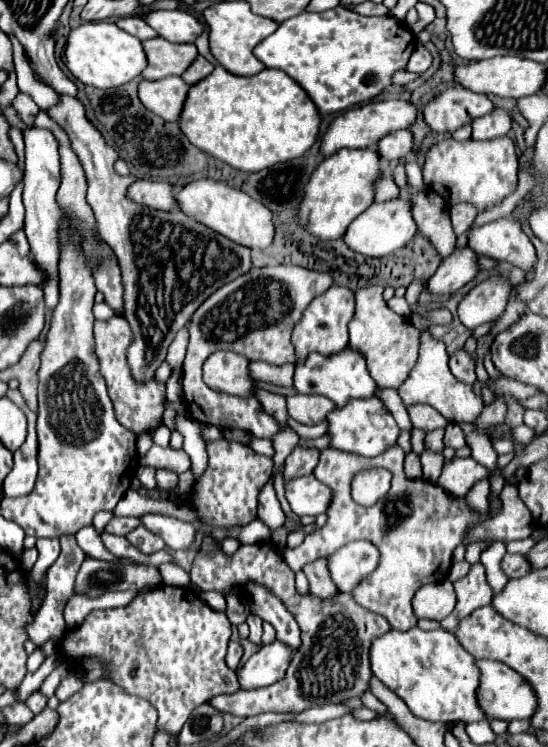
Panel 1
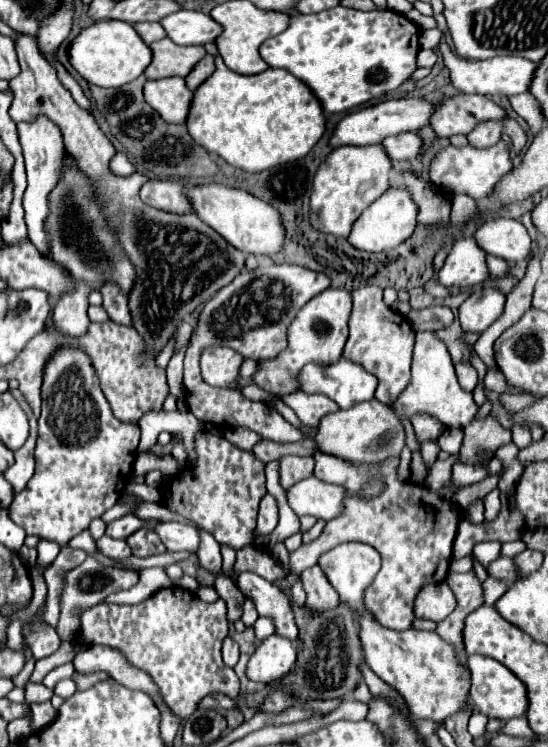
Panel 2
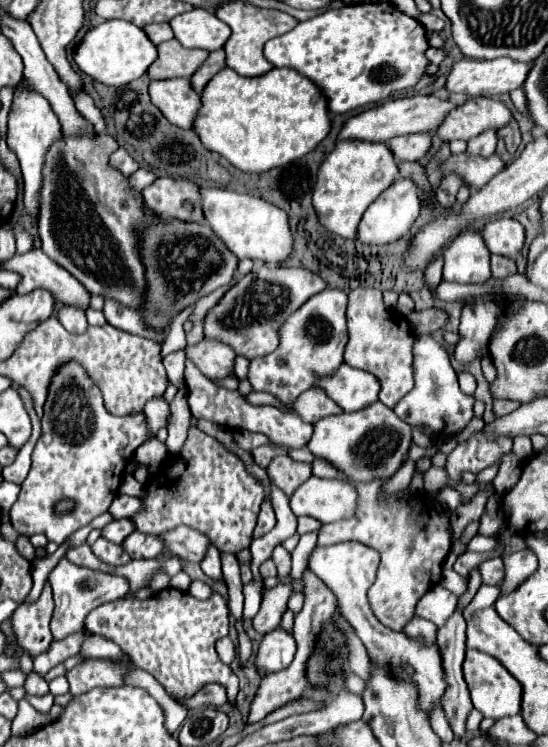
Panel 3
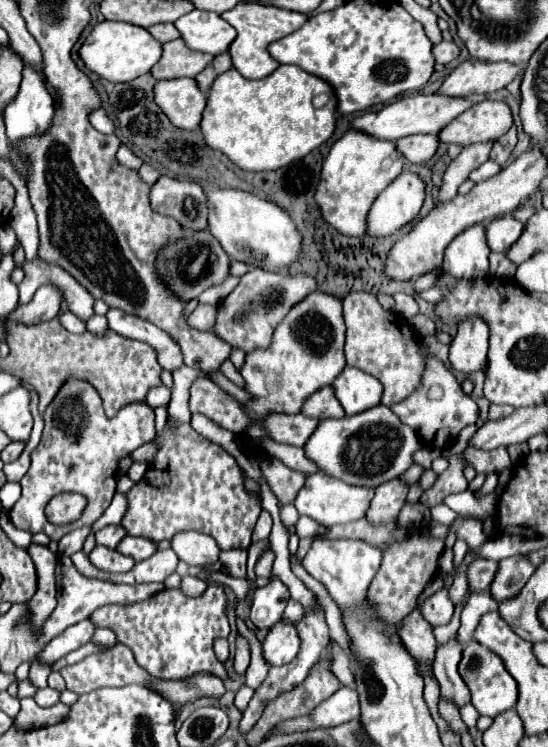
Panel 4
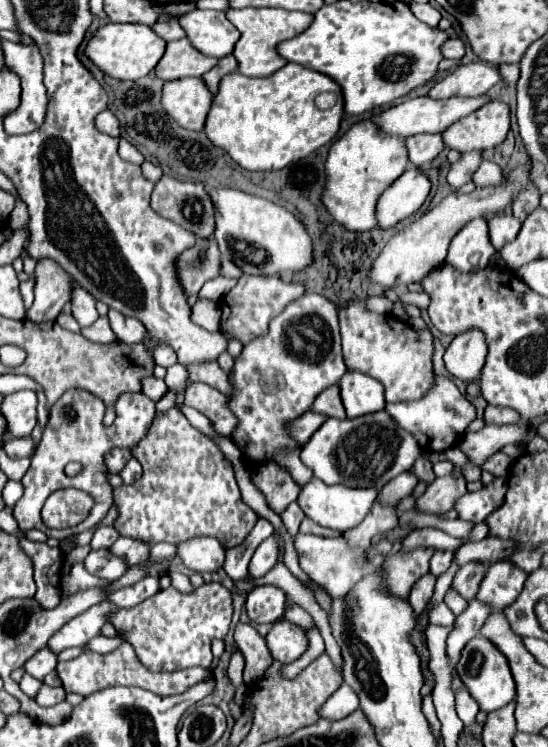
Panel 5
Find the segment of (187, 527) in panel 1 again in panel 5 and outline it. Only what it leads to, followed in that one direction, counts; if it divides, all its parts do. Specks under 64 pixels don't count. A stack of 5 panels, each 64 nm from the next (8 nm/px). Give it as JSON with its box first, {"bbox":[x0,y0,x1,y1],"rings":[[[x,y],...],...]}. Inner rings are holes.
{"bbox":[178,538,226,572],"rings":[[[192,538],[178,544],[178,556],[194,572],[218,572],[226,558],[226,548],[216,538]]]}

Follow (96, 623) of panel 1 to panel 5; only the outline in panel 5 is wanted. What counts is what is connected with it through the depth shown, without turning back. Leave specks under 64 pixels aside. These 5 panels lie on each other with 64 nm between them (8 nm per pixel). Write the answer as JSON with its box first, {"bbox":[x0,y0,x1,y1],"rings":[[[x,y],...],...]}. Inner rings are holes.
{"bbox":[110,582,232,672],"rings":[[[206,582],[200,588],[196,588],[190,594],[178,592],[174,586],[166,590],[158,590],[154,596],[138,604],[136,608],[130,610],[118,610],[116,616],[110,616],[110,622],[116,626],[126,636],[126,642],[134,646],[136,654],[144,664],[148,664],[150,670],[154,672],[174,672],[180,668],[190,668],[190,666],[202,666],[210,668],[212,664],[212,650],[210,642],[214,638],[224,638],[228,634],[230,622],[232,622],[232,594],[226,590],[220,582]]]}

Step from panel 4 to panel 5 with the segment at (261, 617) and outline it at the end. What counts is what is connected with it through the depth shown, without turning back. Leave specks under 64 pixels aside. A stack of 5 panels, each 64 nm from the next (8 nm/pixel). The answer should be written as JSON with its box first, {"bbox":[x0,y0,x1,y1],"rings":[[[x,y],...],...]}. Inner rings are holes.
{"bbox":[246,586,284,624],"rings":[[[256,586],[246,596],[248,618],[256,624],[276,622],[284,614],[284,591],[276,586]]]}

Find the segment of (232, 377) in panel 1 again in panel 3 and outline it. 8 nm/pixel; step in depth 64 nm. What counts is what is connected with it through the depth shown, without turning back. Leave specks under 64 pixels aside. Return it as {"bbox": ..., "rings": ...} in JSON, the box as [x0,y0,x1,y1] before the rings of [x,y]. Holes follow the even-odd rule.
{"bbox":[184,338,236,380],"rings":[[[202,338],[200,342],[196,342],[192,346],[186,344],[184,352],[186,352],[186,358],[194,366],[198,366],[198,370],[210,380],[222,380],[234,368],[236,352],[232,352],[232,348],[228,348],[228,344],[218,342],[218,340]]]}

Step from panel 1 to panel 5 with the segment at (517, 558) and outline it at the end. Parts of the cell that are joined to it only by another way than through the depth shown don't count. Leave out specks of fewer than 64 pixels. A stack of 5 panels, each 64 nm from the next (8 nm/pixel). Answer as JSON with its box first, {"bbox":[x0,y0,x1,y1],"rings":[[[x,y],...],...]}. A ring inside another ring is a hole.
{"bbox":[450,562,486,600],"rings":[[[476,562],[464,564],[454,574],[450,588],[456,590],[464,600],[472,600],[476,596],[476,588],[480,586],[480,580],[484,578],[484,572],[486,572],[486,568],[482,564],[476,564]]]}

